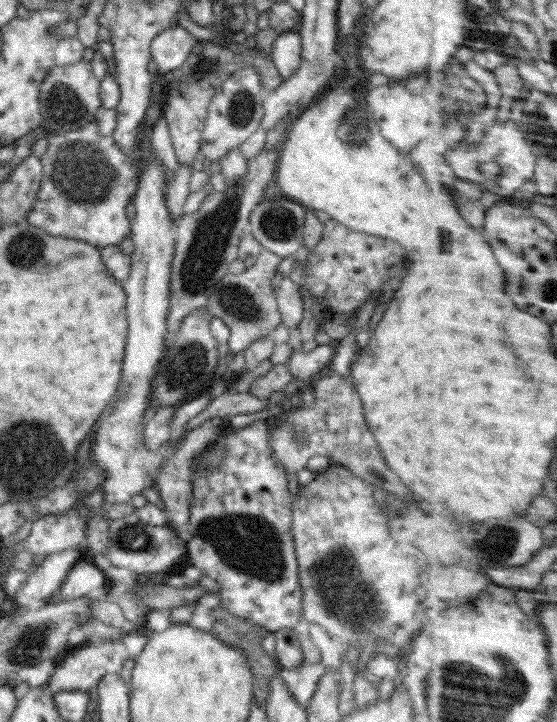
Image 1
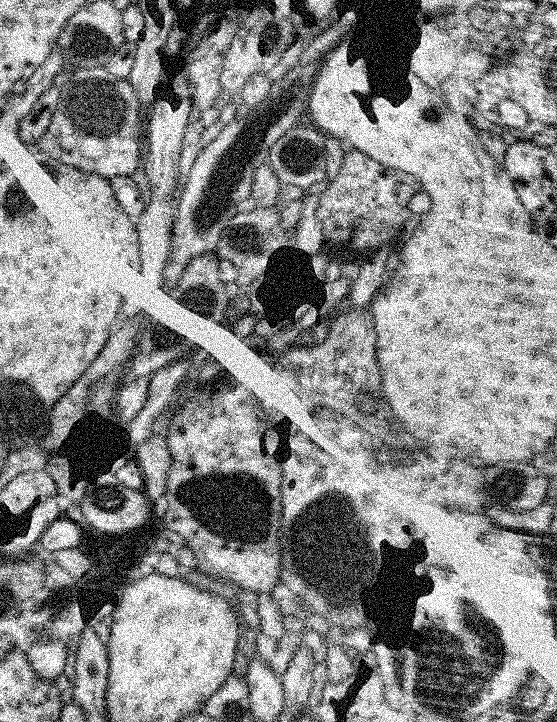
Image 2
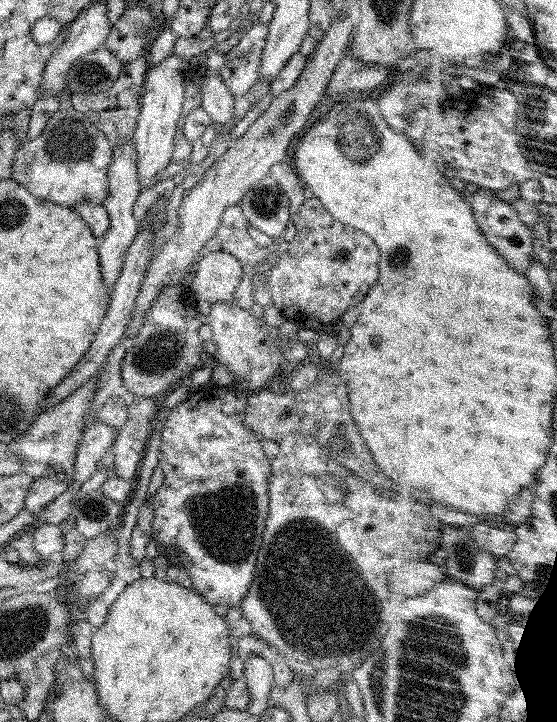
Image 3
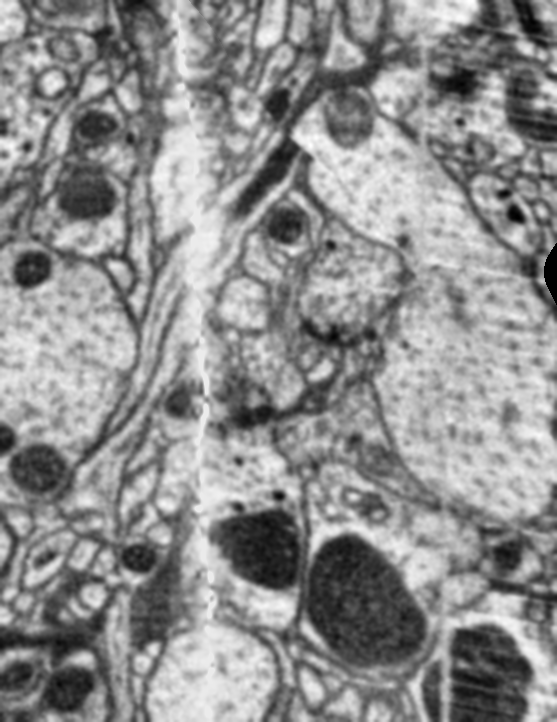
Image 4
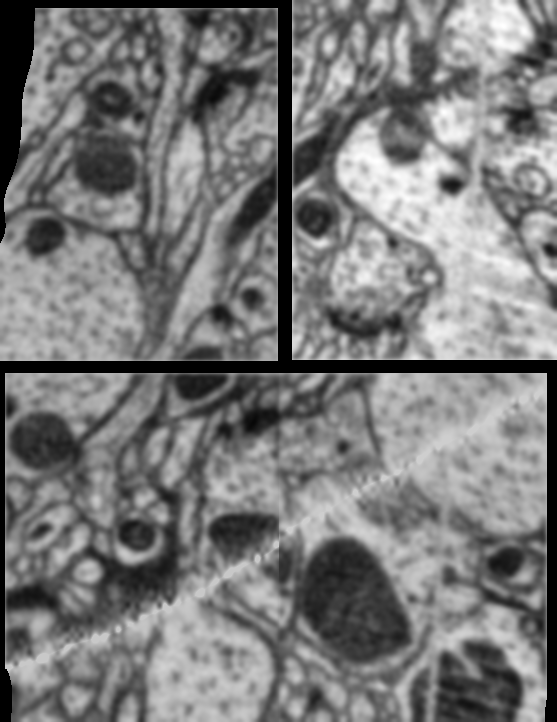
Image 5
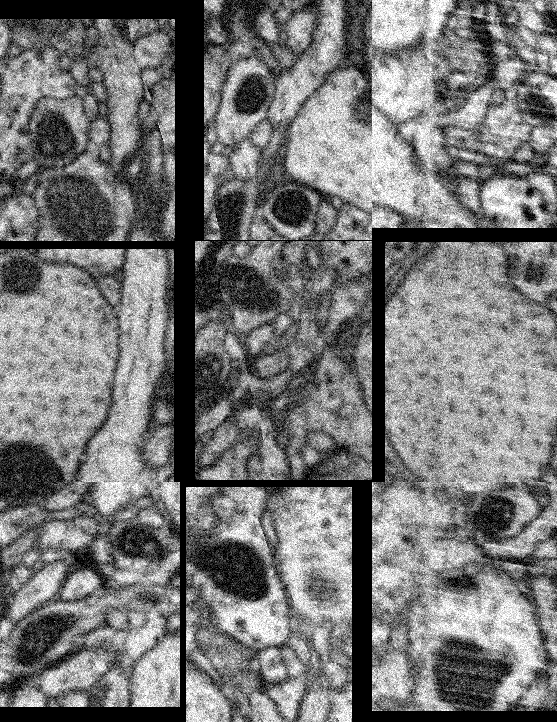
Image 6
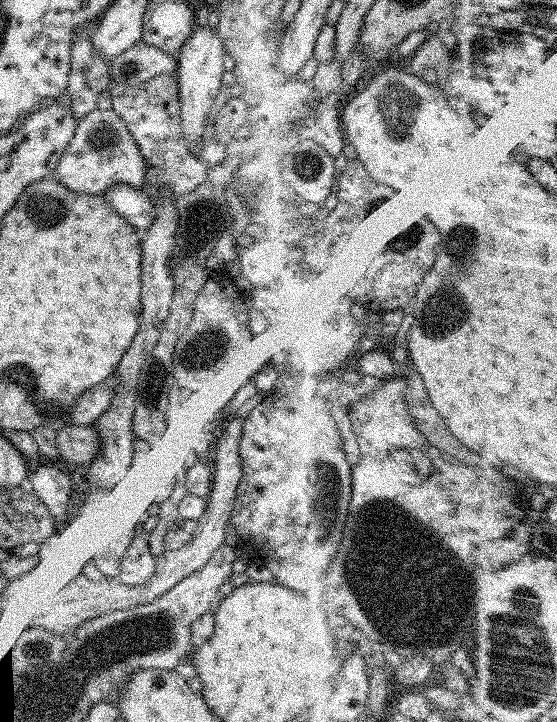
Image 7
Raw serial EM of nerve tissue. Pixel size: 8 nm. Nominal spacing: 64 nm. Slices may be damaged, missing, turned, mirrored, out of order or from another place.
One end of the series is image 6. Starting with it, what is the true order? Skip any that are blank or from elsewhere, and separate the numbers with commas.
6, 1, 2, 5, 4, 3, 7

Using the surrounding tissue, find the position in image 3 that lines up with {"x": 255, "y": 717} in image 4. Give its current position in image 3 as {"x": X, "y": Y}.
{"x": 199, "y": 692}

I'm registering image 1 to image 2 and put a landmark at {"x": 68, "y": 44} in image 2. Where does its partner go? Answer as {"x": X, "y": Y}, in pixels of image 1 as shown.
{"x": 52, "y": 108}

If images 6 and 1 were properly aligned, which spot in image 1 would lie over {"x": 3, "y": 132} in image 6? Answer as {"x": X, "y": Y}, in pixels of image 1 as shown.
{"x": 8, "y": 97}

